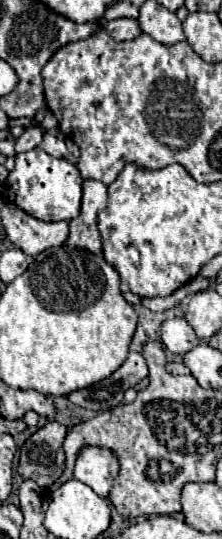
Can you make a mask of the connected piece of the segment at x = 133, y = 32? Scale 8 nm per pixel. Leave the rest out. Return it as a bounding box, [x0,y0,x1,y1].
[105,18,141,42]

